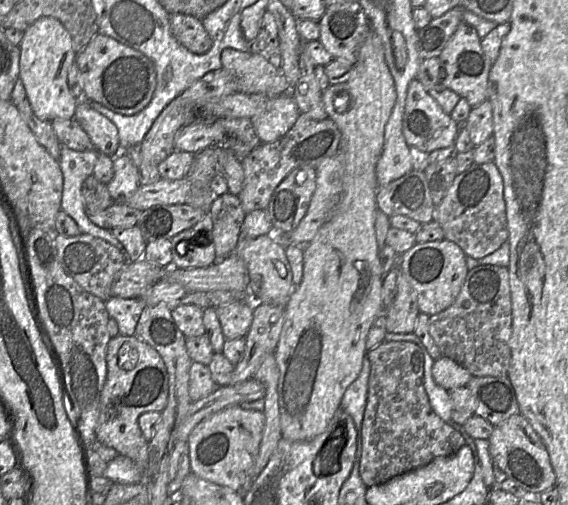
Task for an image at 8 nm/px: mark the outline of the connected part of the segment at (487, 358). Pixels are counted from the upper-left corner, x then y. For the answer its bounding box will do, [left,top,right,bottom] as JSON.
[429,265,512,376]

